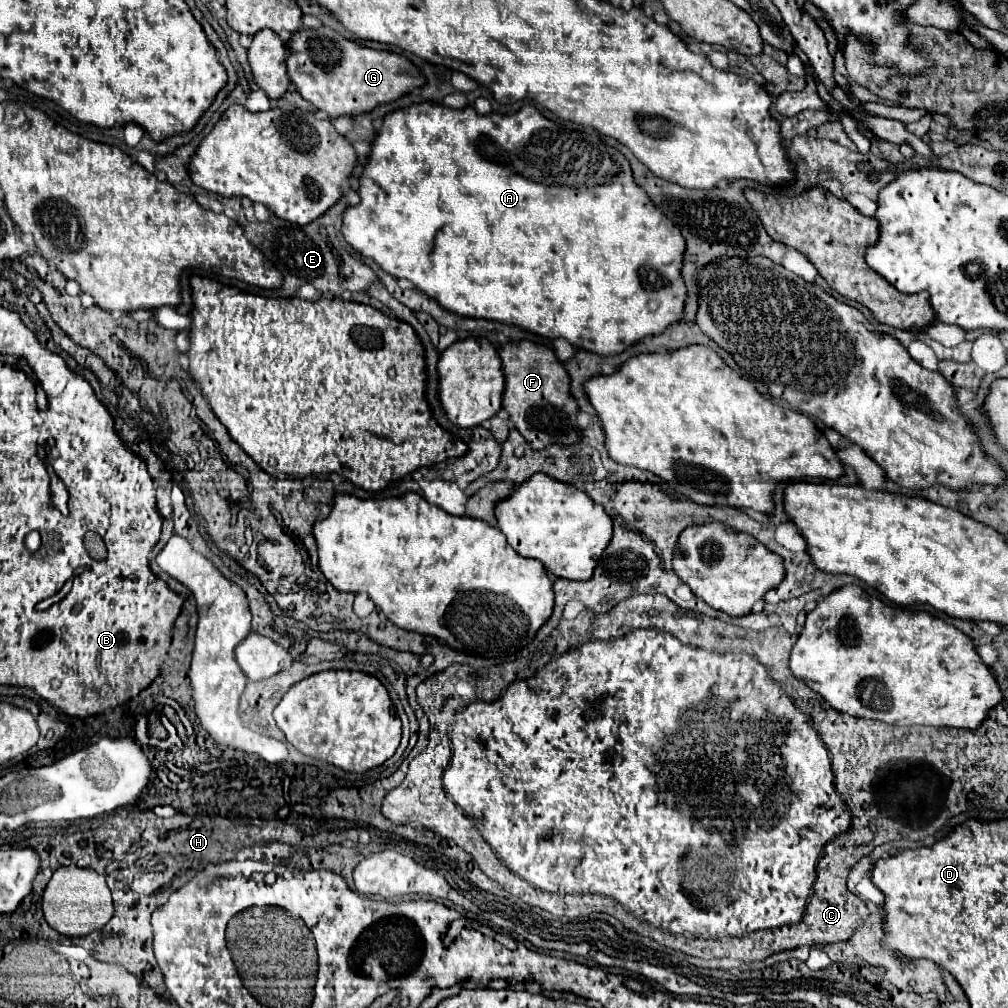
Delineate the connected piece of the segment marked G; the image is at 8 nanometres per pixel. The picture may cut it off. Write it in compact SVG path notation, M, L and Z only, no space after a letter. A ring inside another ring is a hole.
M327 26L315 28L315 30L313 28L301 28L299 32L295 32L291 36L287 68L289 68L291 82L297 86L297 92L305 100L309 100L317 110L329 114L331 118L367 114L375 106L395 102L395 100L403 98L405 94L409 94L413 88L423 88L427 84L421 70L415 64L411 64L407 58L403 58L401 54L359 46L357 42L347 40L345 36L341 36L339 32L335 32L335 30L327 28Z

